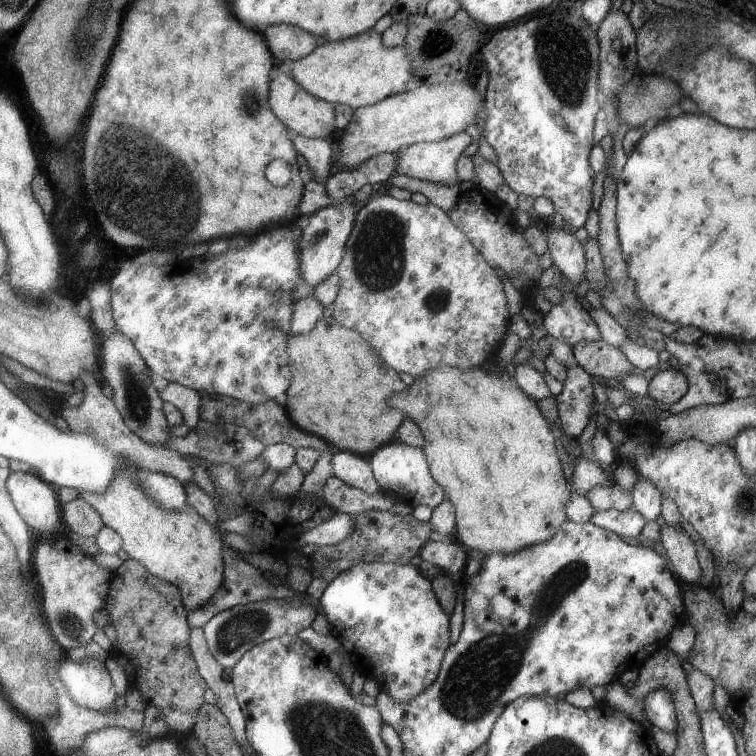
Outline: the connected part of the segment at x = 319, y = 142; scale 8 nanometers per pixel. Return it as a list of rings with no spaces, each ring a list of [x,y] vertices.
[[[295,134],[293,144],[298,150],[300,160],[307,163],[313,178],[318,183],[324,183],[332,174],[332,148],[326,139],[310,139]]]

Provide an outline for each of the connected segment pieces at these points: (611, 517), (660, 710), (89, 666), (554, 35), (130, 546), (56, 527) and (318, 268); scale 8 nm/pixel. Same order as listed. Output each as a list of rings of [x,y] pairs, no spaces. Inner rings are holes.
[[[615,509],[596,511],[591,522],[598,527],[616,533],[620,538],[637,538],[646,524],[646,520],[634,509],[619,512]]]
[[[668,689],[648,694],[643,702],[645,703],[647,720],[652,726],[664,733],[675,734],[677,732],[676,704]]]
[[[66,655],[58,664],[56,676],[76,705],[100,713],[114,710],[116,688],[104,663],[76,662]]]
[[[554,10],[552,14],[544,14],[544,16],[536,16],[528,22],[520,22],[510,27],[504,27],[498,30],[492,40],[482,48],[482,56],[486,60],[486,69],[490,76],[488,82],[488,89],[486,90],[486,122],[484,122],[483,136],[488,141],[488,144],[494,149],[494,153],[498,157],[496,167],[503,175],[507,186],[516,192],[516,195],[525,194],[536,199],[537,197],[546,197],[552,201],[555,213],[559,213],[561,218],[567,225],[566,228],[572,231],[578,231],[586,225],[586,218],[588,212],[592,209],[592,168],[589,164],[589,155],[591,149],[594,147],[593,131],[594,131],[594,116],[600,110],[601,106],[599,100],[596,100],[596,80],[599,80],[598,73],[598,40],[594,26],[590,25],[588,21],[584,20],[580,14],[576,14],[574,10],[570,14],[566,14],[564,10]]]
[[[127,473],[118,475],[106,493],[98,495],[97,493],[82,492],[80,497],[98,512],[106,527],[118,532],[123,541],[121,550],[128,554],[130,559],[140,562],[154,577],[168,581],[181,590],[185,608],[189,612],[206,604],[221,588],[225,558],[224,544],[219,532],[220,526],[218,524],[210,525],[204,517],[195,512],[192,506],[183,512],[167,512],[158,507],[156,502],[150,501],[148,494],[142,493],[141,486]]]
[[[12,472],[6,482],[6,489],[11,495],[11,502],[30,529],[40,532],[41,540],[56,537],[64,526],[58,501],[58,490],[51,487],[33,472]]]
[[[340,199],[336,200],[332,206],[322,208],[307,217],[307,222],[302,228],[304,231],[301,232],[300,244],[302,248],[302,282],[314,288],[337,272],[345,257],[349,238],[353,233],[357,212],[358,208],[351,199]]]

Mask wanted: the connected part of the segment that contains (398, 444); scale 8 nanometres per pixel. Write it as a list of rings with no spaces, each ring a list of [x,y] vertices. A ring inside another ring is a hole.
[[[393,441],[374,452],[368,460],[374,479],[382,488],[382,494],[384,495],[394,496],[396,500],[402,499],[410,507],[414,508],[426,505],[436,509],[448,499],[440,482],[433,477],[424,450],[419,447],[406,445],[401,441]]]

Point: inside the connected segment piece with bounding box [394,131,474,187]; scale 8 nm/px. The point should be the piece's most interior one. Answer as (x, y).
(436, 162)

